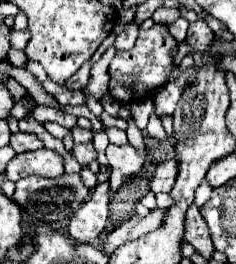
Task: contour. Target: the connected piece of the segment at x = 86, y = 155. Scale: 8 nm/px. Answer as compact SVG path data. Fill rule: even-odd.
M87 142L87 144L75 144L73 158L75 158L79 164L89 164L91 160L95 160L95 158L97 158L97 152L95 152L93 142Z

